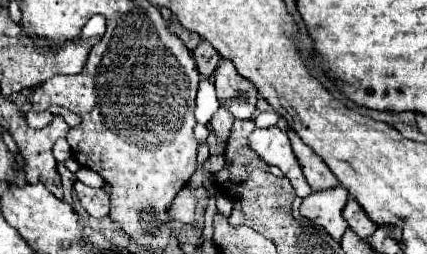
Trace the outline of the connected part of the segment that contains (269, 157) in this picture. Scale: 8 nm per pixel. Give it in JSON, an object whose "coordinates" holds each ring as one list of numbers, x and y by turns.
{"coordinates":[[273,126,273,128,265,128,265,130,259,130,259,128,253,130,253,134,249,136,249,146,269,166,279,166,285,172,285,176,289,178,297,196,305,198,313,192,303,176,303,170,301,170,295,154,293,154,291,142,281,128]]}

